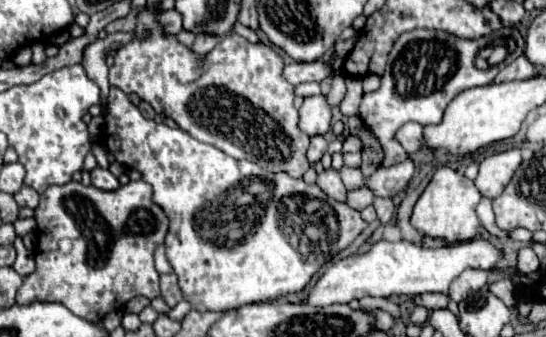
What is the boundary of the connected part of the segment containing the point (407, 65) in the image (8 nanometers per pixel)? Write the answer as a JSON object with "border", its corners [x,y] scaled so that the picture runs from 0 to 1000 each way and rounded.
{"border":[[[941,80],[919,86],[912,98],[897,98],[879,116],[842,116],[835,104],[821,104],[817,92],[791,92],[791,86],[758,86],[758,92],[733,104],[733,116],[725,116],[711,163],[711,187],[700,223],[696,264],[685,276],[667,276],[663,306],[659,306],[659,335],[656,335],[663,365],[692,412],[703,448],[700,496],[718,496],[747,466],[744,448],[733,436],[733,424],[725,424],[725,389],[740,365],[747,359],[766,359],[769,371],[806,365],[817,312],[839,276],[846,276],[850,264],[905,240],[905,228],[916,211],[916,193],[879,211],[872,205],[868,175],[879,139],[901,122],[912,122],[919,110],[938,110],[945,122],[945,145],[938,151],[938,163],[956,163],[960,122],[949,86]]]}

